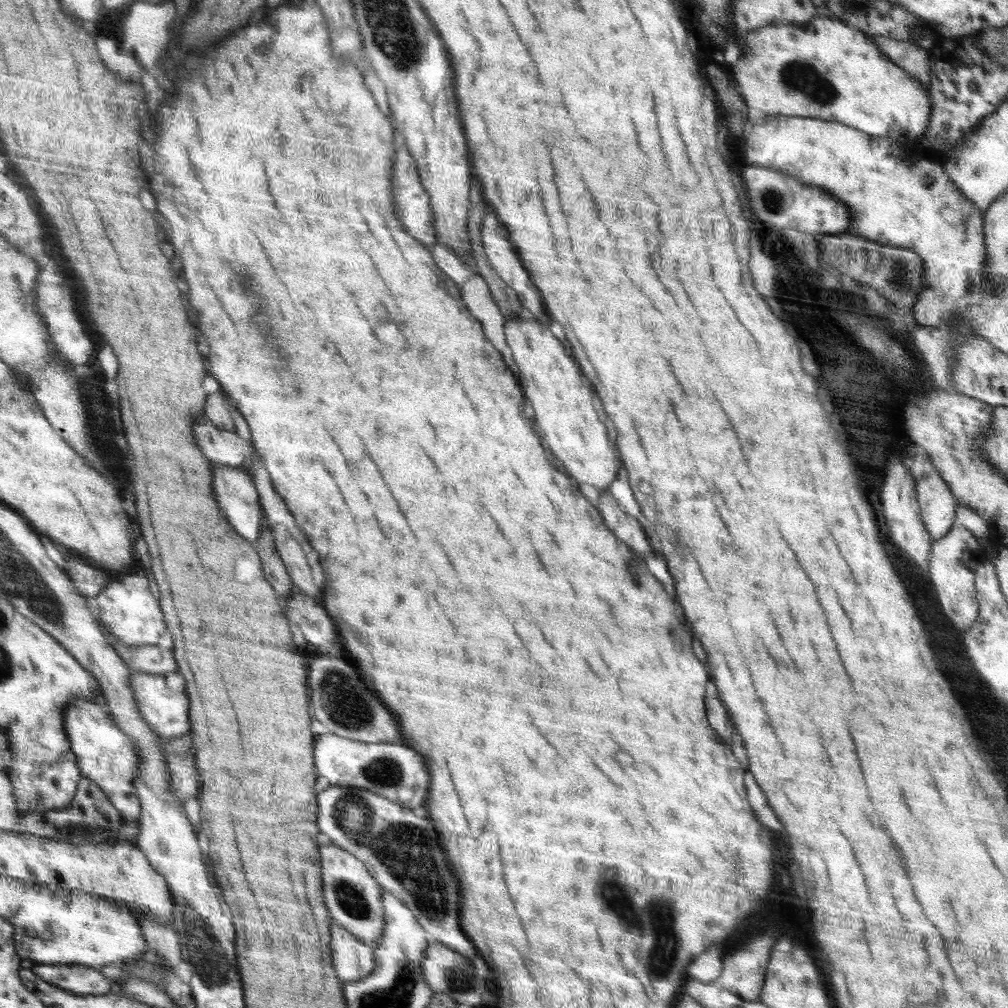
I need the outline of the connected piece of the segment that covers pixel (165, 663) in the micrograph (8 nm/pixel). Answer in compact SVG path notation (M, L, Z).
M107 630L105 634L118 651L120 658L128 663L134 672L161 675L166 672L177 672L178 661L173 649L162 651L158 645L124 646L114 634L110 634Z

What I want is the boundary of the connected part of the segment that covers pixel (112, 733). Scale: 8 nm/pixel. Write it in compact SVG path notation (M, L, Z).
M88 699L76 700L66 712L66 733L71 750L79 760L82 778L91 779L111 798L112 804L126 821L140 818L140 801L134 793L134 780L140 768L140 752L130 734L124 734L109 717L105 708Z

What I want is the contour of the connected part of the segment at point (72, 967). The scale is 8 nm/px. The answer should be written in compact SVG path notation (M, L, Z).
M35 963L31 971L44 982L52 983L55 987L79 995L103 995L112 992L113 980L106 978L100 969L78 964L44 964Z

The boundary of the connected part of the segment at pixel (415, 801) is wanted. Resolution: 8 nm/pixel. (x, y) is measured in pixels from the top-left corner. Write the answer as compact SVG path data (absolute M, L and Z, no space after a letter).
M324 731L316 734L312 754L316 774L318 772L318 776L328 778L330 784L362 786L362 789L407 809L415 810L427 801L426 794L430 787L428 770L422 756L403 742L358 742Z

